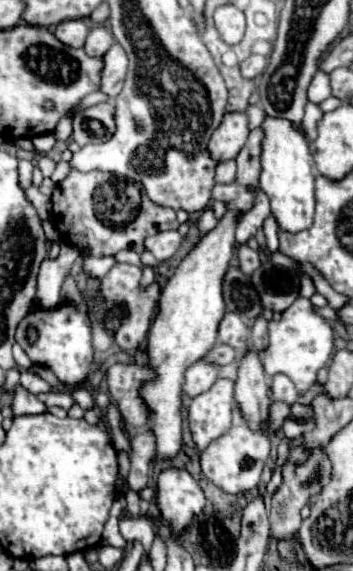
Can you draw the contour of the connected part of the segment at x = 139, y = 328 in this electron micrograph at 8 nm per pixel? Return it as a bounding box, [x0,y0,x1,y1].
[100,263,160,353]

